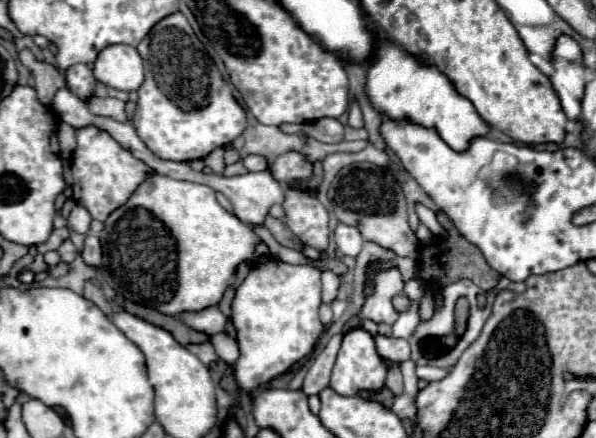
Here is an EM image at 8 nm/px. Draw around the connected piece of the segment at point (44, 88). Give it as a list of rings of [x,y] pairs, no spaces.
[[[23,49],[23,53],[19,53],[19,61],[33,73],[39,101],[43,101],[43,105],[49,107],[53,101],[53,95],[65,87],[65,79],[53,65],[39,61],[29,49]]]

